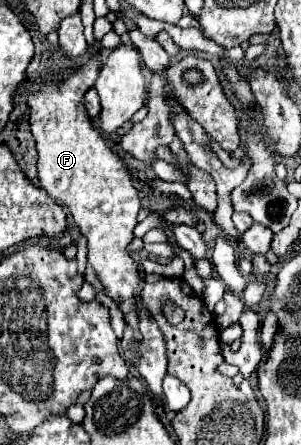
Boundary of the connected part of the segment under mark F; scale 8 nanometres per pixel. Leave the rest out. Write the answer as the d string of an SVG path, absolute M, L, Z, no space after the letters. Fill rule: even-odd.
M87 62L81 64L63 84L59 86L47 86L43 92L37 92L29 96L29 124L31 124L31 134L37 142L37 168L39 168L39 180L41 188L47 190L47 194L57 200L61 206L65 206L75 224L79 226L81 234L87 238L89 244L89 264L93 266L97 278L103 284L105 294L117 304L117 308L123 312L123 318L127 324L133 324L137 320L137 300L135 296L141 290L143 278L139 272L139 266L133 262L129 256L129 244L133 242L135 226L137 226L137 212L141 208L137 190L131 184L131 178L117 154L111 152L111 148L105 144L101 134L93 128L85 106L83 106L83 92L95 84L95 78L99 74L101 62Z

